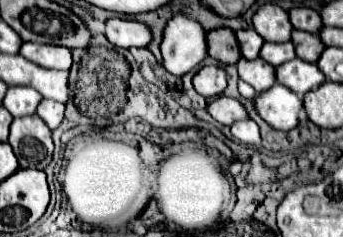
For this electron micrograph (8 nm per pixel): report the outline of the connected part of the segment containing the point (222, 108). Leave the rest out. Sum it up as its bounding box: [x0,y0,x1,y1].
[207,95,247,125]

